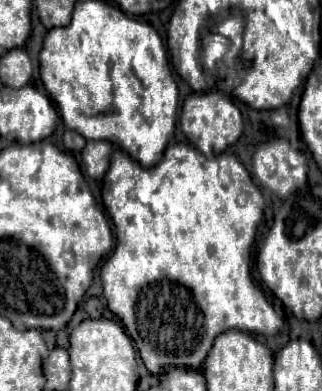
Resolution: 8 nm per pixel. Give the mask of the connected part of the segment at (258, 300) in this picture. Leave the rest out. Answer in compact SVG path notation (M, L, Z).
M171 144L159 164L141 168L129 154L115 150L103 182L103 204L115 224L115 250L101 268L103 294L109 310L121 318L151 374L159 374L169 364L199 368L213 338L225 330L237 328L275 336L284 327L285 318L279 314L283 306L278 307L277 301L275 310L273 300L267 300L251 277L251 246L265 202L259 186L235 155L223 152L207 158L191 144Z

